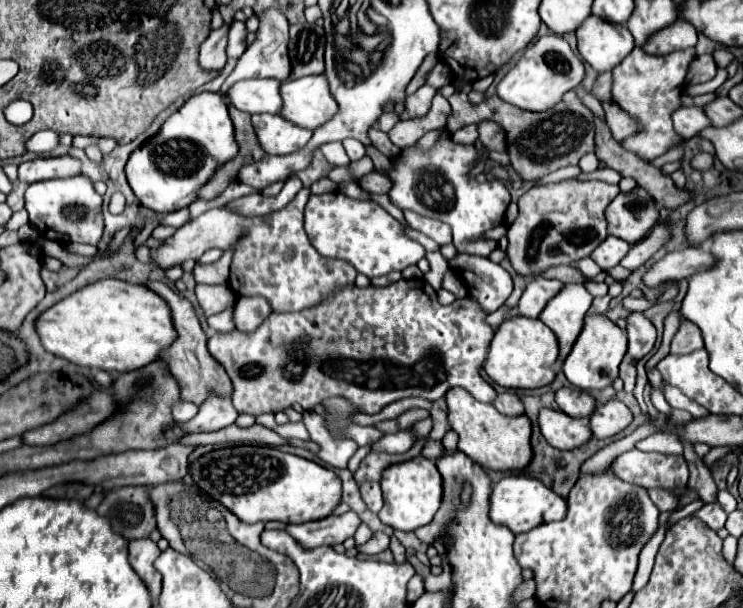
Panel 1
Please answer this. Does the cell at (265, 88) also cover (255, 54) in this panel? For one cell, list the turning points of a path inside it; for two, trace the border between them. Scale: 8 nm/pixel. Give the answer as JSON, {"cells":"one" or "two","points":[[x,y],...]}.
{"cells":"two","points":[[226,96],[227,92],[237,82],[242,82],[253,78],[272,78],[282,83]]}

